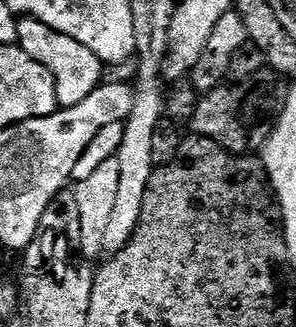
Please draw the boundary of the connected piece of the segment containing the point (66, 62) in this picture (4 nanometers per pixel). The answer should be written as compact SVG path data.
M30 18L20 19L17 26L17 38L18 45L25 50L25 54L41 62L41 66L45 66L49 74L53 74L60 109L72 108L85 102L85 98L89 98L89 94L93 94L93 90L104 83L105 65L96 54L93 54L88 47L81 46L75 38L69 38L68 35L53 30L51 26L45 26L45 22L37 22Z

